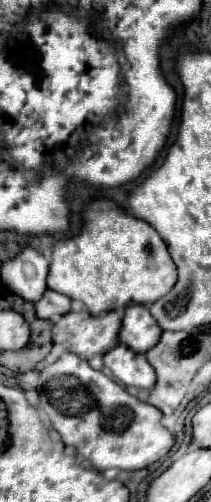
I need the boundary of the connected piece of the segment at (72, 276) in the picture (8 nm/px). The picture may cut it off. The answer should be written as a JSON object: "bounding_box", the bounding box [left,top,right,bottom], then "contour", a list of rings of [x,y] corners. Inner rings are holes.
{"bounding_box":[48,199,176,313],"contour":[[[94,199],[82,209],[82,229],[78,235],[56,241],[50,257],[48,271],[48,287],[64,293],[72,299],[80,299],[90,313],[108,313],[110,309],[122,309],[130,301],[138,301],[142,305],[150,305],[164,297],[176,283],[176,269],[170,261],[170,253],[162,241],[162,237],[154,231],[152,225],[138,217],[130,217],[126,209],[110,199]]]}

